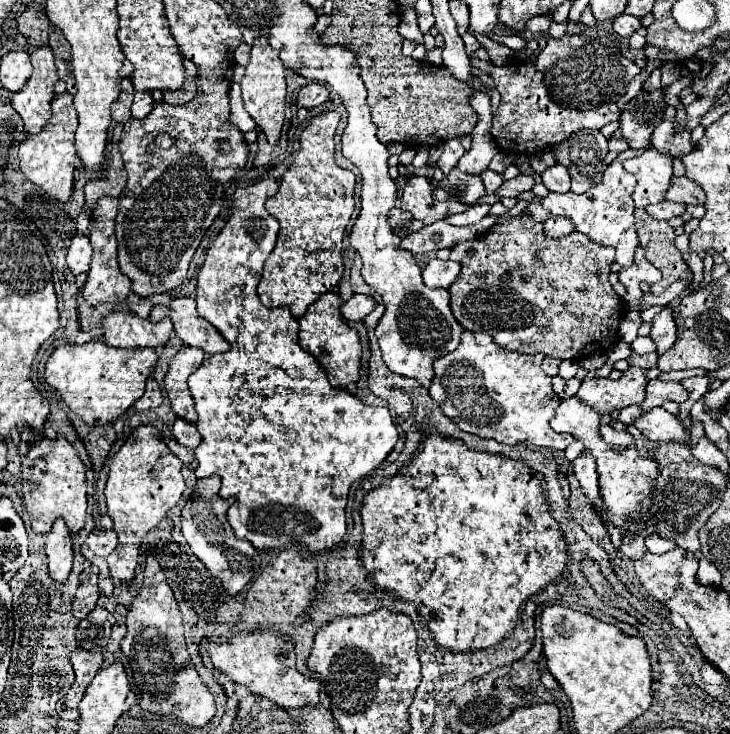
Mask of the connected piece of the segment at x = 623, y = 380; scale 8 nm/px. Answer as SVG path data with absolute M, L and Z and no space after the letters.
M628 367L620 379L592 377L584 379L578 397L598 413L610 413L628 405L640 405L646 391L646 371Z

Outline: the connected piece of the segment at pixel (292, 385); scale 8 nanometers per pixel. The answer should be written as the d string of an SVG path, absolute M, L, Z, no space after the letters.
M264 179L258 181L250 187L244 189L236 189L236 193L232 195L234 201L234 209L232 209L232 217L228 219L228 223L224 225L224 229L218 233L218 237L214 239L214 243L208 249L206 261L200 267L198 273L198 283L196 283L196 303L198 303L198 313L202 317L206 317L220 333L222 337L226 337L230 341L230 349L222 355L212 355L206 357L204 363L198 367L196 373L192 373L188 377L188 387L192 393L192 399L196 403L196 413L198 413L198 433L202 435L202 443L196 447L194 455L198 459L198 467L196 467L196 477L204 477L204 475L220 475L222 479L222 487L220 487L220 497L234 497L234 505L230 505L228 509L228 523L232 525L234 533L238 539L246 539L250 541L256 549L272 549L272 547L288 547L292 543L302 543L306 545L306 549L312 551L320 551L320 549L330 549L332 545L336 545L344 533L346 533L346 501L348 501L348 491L352 487L354 481L366 477L372 469L376 469L386 457L388 453L394 449L396 441L398 441L398 431L396 425L392 423L390 411L388 407L370 407L364 405L362 401L358 401L354 395L350 395L344 389L336 389L328 383L328 377L324 373L324 369L320 367L320 363L314 359L314 355L302 351L302 347L298 345L298 321L290 315L288 307L275 307L266 309L256 293L256 285L262 277L262 267L268 259L268 255L272 253L274 245L276 245L276 235L278 235L278 221L264 209L264 203L268 197L272 197L278 191L278 181L276 179Z

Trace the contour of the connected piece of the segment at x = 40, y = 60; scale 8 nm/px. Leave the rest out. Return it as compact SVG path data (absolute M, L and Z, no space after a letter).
M40 47L32 55L34 73L26 81L26 85L12 95L12 107L24 121L24 129L28 135L36 135L48 123L52 111L50 101L54 99L54 85L58 81L56 65L52 49Z

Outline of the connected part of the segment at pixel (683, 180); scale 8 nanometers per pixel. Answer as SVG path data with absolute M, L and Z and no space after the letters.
M672 177L670 187L664 195L664 199L668 201L676 201L676 203L692 203L692 205L702 205L706 195L704 191L692 183L688 177Z

